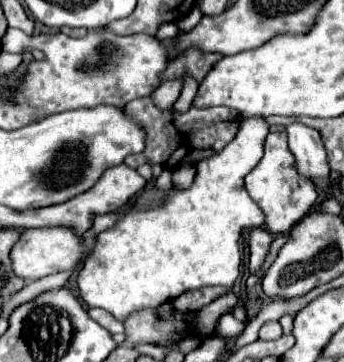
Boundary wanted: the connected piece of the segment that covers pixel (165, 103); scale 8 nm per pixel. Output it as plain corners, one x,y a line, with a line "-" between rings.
178,79
165,81
151,94
151,97
159,109
169,111
178,99
182,86
183,82

